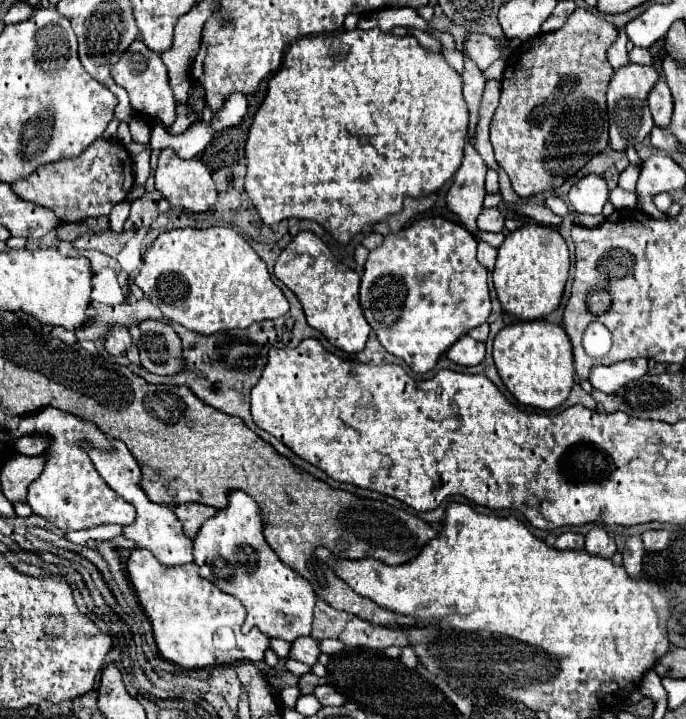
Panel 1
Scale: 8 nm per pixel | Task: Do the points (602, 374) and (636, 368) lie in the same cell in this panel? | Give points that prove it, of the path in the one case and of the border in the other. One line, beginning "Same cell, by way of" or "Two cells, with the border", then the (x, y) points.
Same cell, by way of (620, 372)

